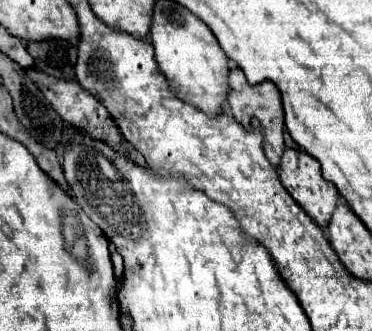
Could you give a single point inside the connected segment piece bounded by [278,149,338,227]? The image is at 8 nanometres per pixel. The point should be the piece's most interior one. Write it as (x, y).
(299, 172)

